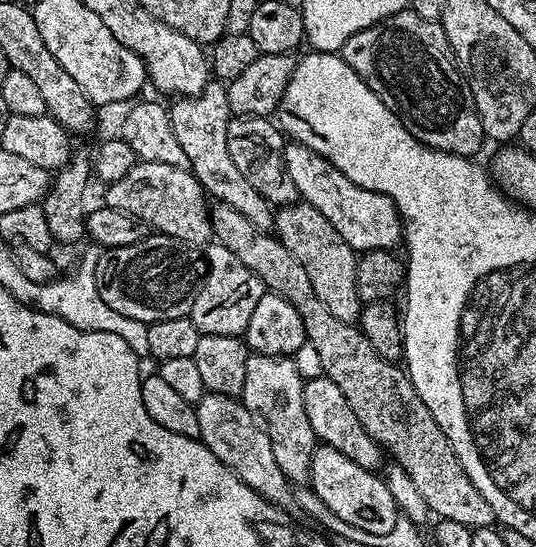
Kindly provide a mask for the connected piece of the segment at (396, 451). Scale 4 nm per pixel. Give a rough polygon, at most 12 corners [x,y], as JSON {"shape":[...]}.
{"shape":[[215,203],[214,240],[297,307],[323,376],[436,518],[493,507],[398,364],[330,313],[274,232]]}

